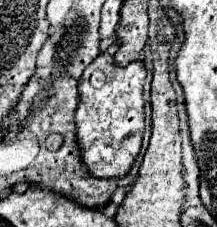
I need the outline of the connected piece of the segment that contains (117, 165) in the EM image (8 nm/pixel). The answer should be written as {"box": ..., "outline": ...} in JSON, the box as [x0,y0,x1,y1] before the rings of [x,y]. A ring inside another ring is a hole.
{"box":[74,42,146,178],"outline":[[[114,42],[106,52],[102,52],[94,62],[90,62],[78,84],[80,102],[74,114],[76,142],[82,164],[96,178],[124,178],[142,146],[142,132],[144,132],[142,84],[146,78],[146,68],[140,60],[124,68],[114,66],[116,50],[118,42]],[[92,74],[100,74],[100,88],[90,82]]]}

